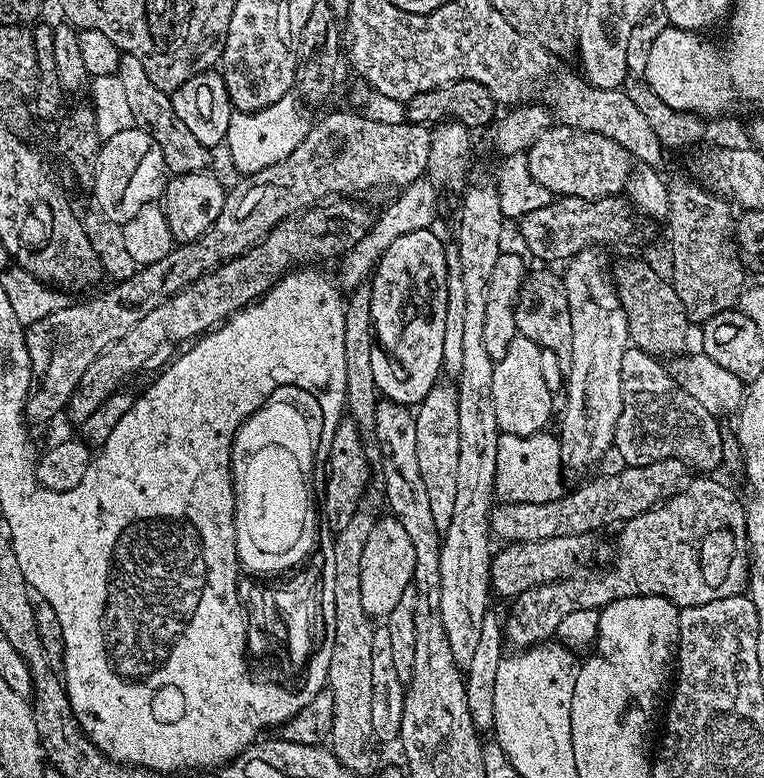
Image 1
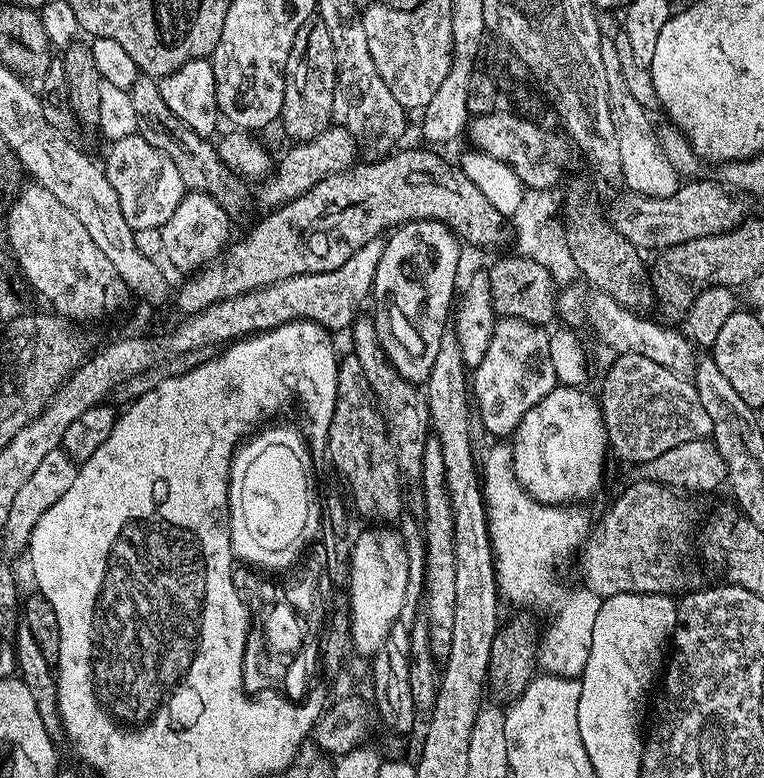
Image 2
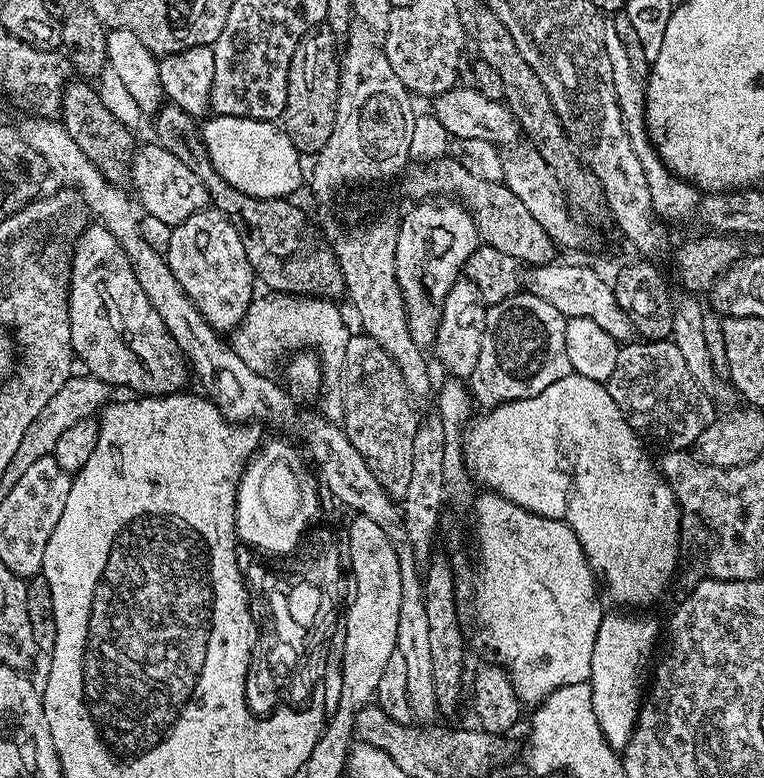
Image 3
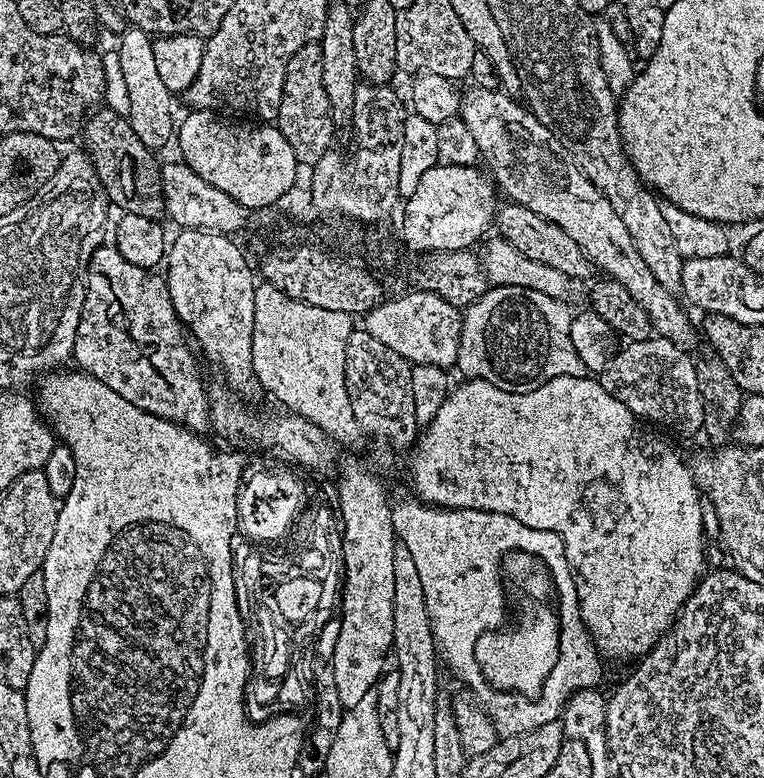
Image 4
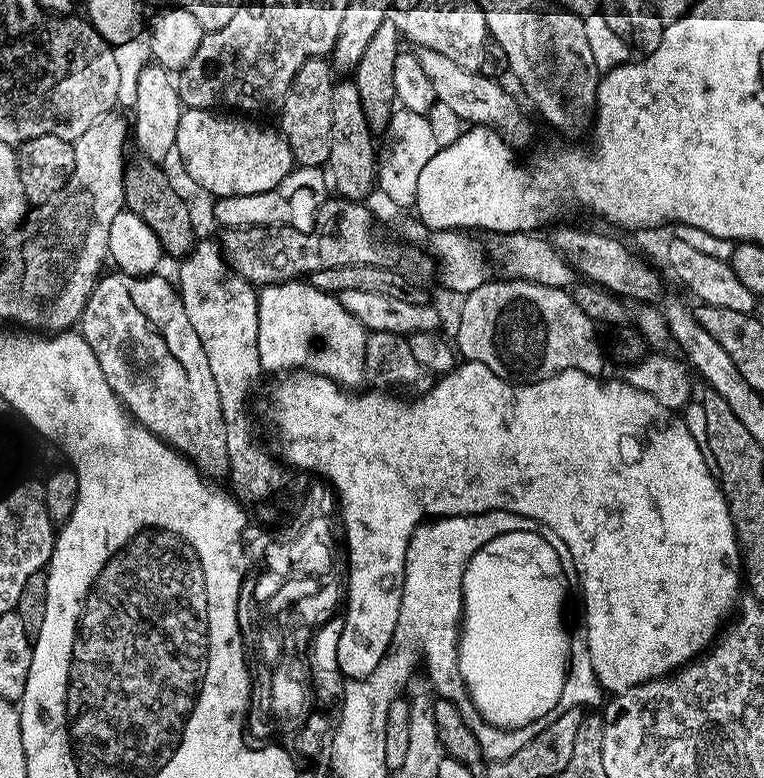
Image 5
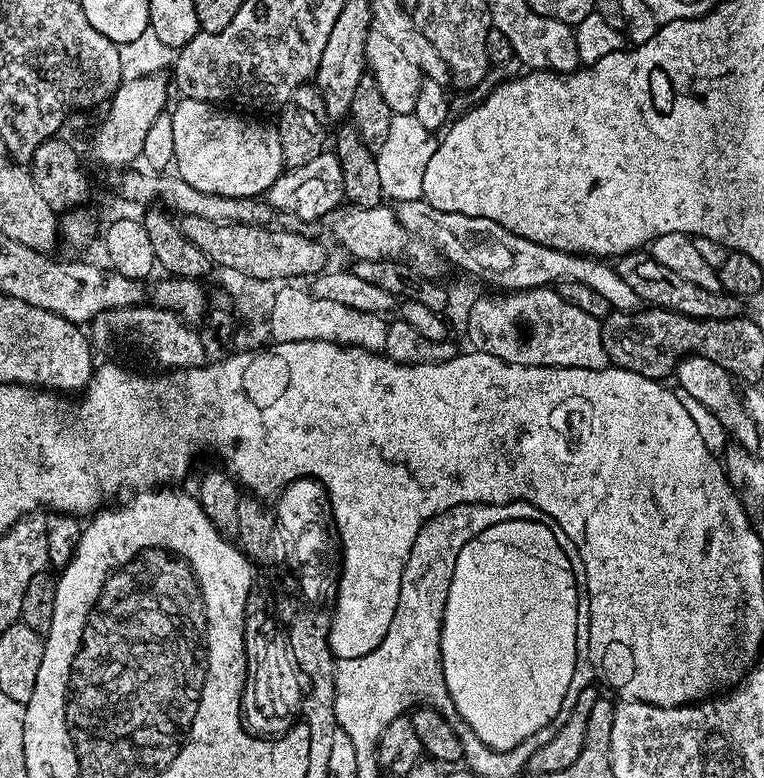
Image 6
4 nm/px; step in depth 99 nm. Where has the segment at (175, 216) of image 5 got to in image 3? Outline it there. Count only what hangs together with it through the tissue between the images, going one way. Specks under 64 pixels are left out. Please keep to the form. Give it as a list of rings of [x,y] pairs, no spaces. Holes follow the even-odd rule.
[[[76,78],[64,86],[64,96],[60,99],[59,119],[64,125],[66,134],[78,142],[78,150],[94,162],[94,166],[106,179],[111,182],[120,182],[125,179],[134,155],[132,144],[133,129],[122,126],[106,106],[102,106],[100,93],[91,83]]]

